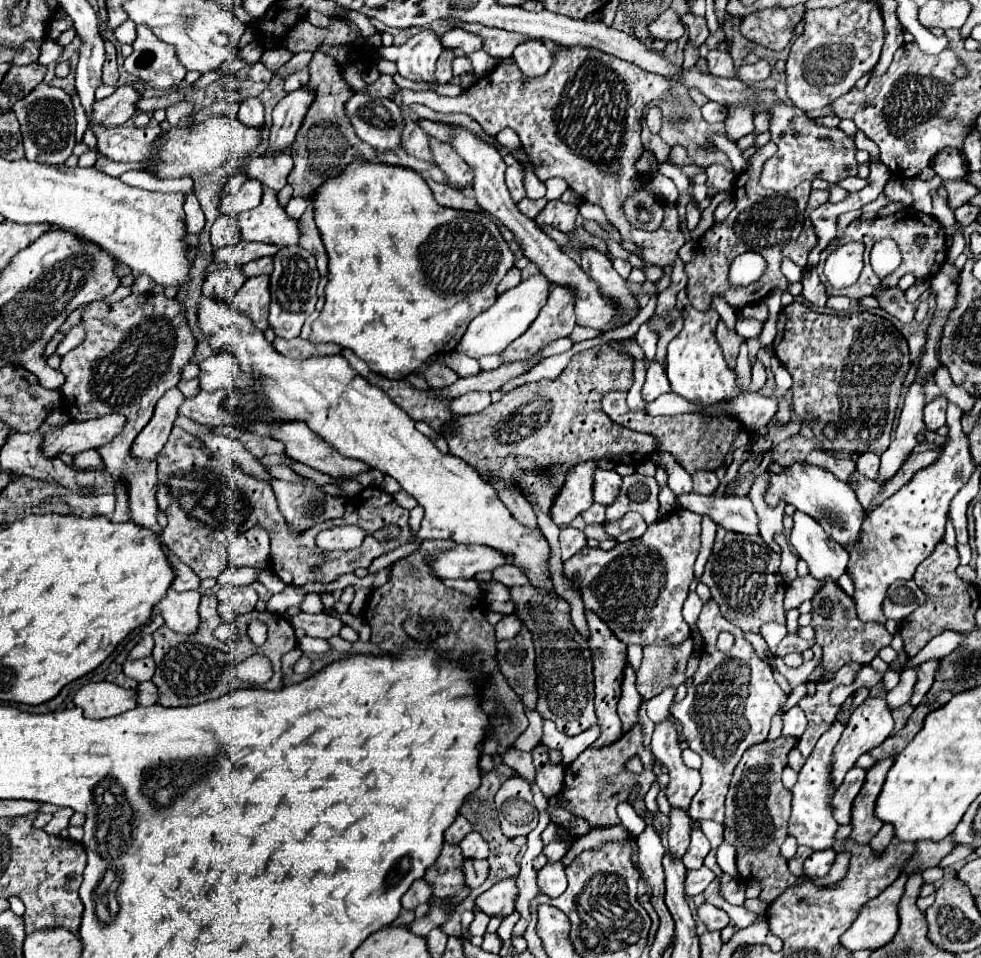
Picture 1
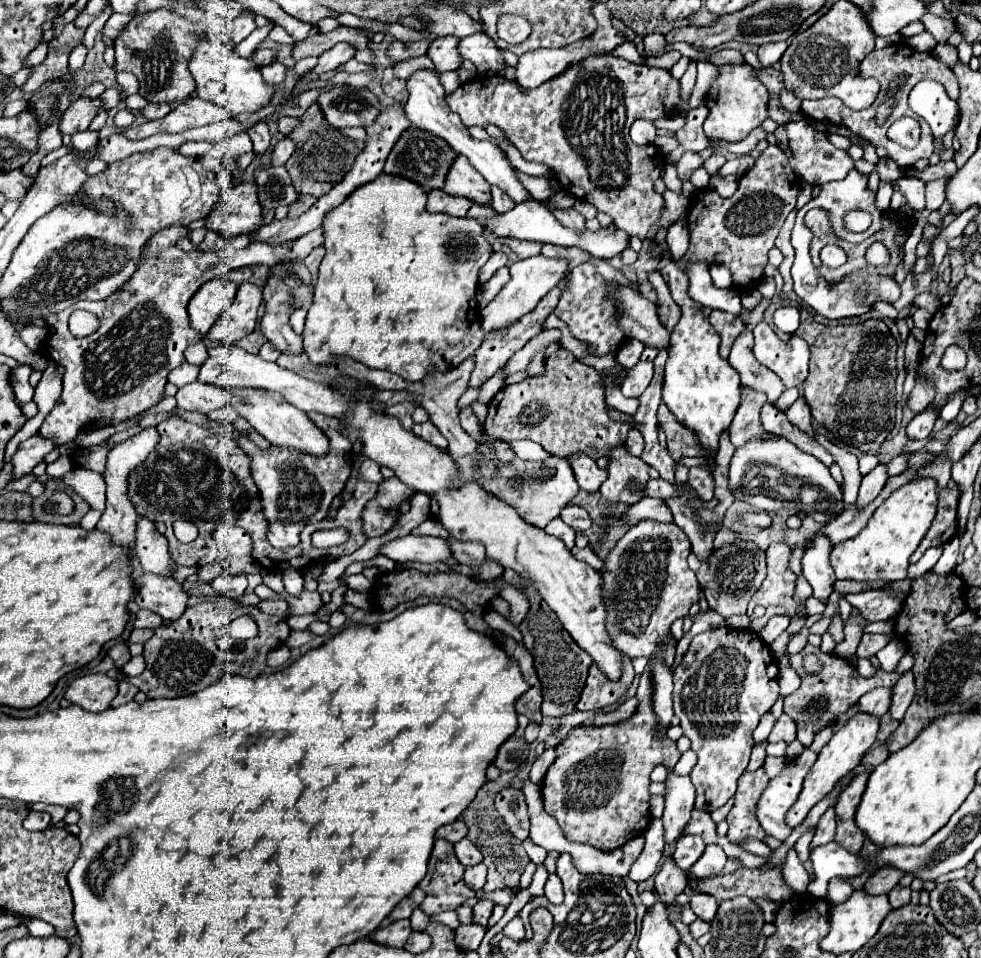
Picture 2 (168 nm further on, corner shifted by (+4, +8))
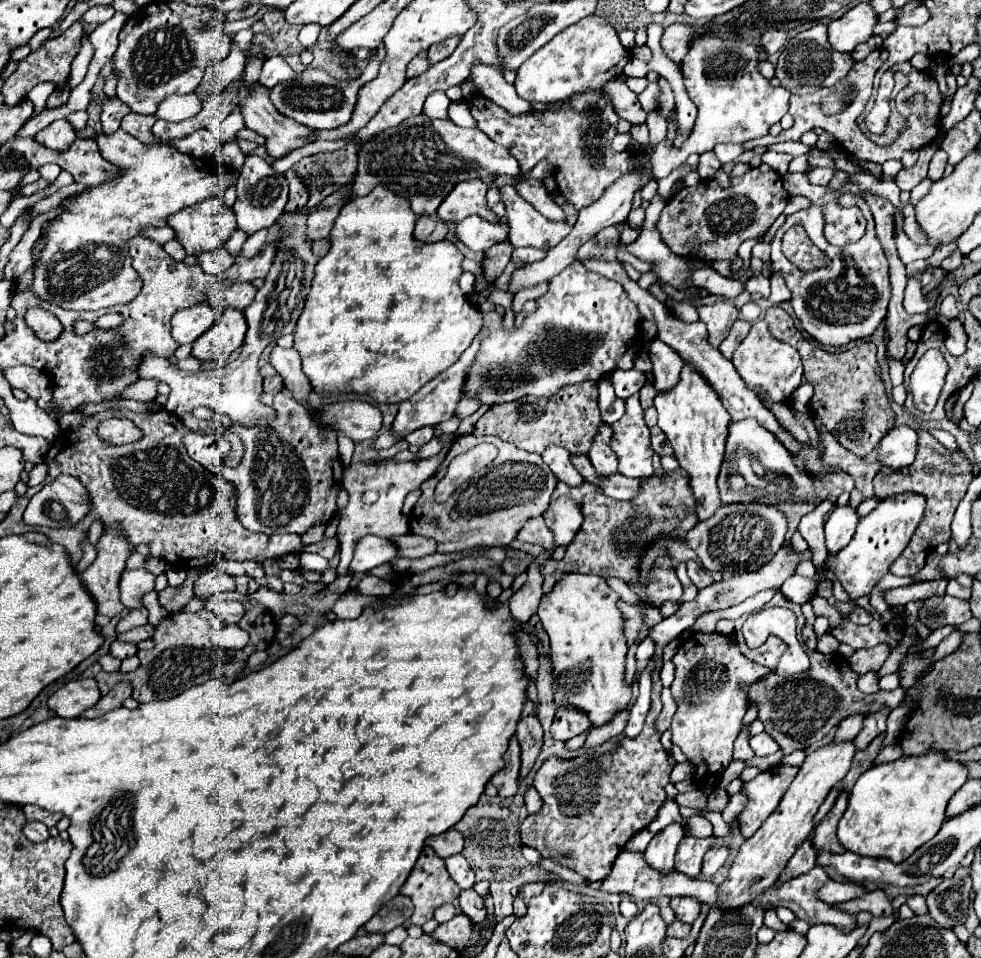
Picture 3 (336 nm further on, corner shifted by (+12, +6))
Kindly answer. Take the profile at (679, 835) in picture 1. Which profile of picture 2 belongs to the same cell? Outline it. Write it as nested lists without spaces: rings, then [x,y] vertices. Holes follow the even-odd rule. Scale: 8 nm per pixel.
[[[669,855],[665,857],[657,877],[655,877],[655,891],[661,895],[661,901],[669,905],[687,885],[687,873],[681,871],[681,867],[675,863],[675,859]]]

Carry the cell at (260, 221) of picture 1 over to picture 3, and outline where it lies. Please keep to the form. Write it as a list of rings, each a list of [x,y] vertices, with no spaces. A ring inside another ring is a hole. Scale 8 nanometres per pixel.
[[[205,199],[205,203],[197,203],[197,207],[187,207],[185,211],[173,213],[167,217],[167,225],[175,231],[175,239],[183,245],[185,253],[193,257],[197,257],[203,251],[223,247],[225,239],[237,229],[235,215],[223,205],[223,199]]]

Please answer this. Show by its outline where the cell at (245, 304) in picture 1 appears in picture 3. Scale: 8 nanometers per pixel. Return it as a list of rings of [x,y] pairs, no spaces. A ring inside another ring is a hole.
[[[225,309],[217,323],[193,343],[191,355],[209,363],[211,367],[223,367],[229,355],[243,345],[247,333],[247,323],[241,311]]]

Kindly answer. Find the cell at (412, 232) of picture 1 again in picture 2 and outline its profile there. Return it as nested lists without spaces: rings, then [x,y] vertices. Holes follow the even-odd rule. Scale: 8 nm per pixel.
[[[381,173],[379,177],[375,177],[375,181],[369,181],[361,187],[357,187],[341,205],[333,207],[325,215],[325,219],[323,219],[325,243],[323,245],[325,245],[327,253],[319,267],[319,277],[313,287],[313,305],[307,311],[307,323],[305,323],[305,331],[303,331],[303,345],[305,345],[305,353],[309,355],[311,363],[329,363],[331,355],[347,355],[371,369],[385,369],[385,371],[391,371],[391,373],[403,377],[405,381],[419,381],[425,377],[425,373],[429,369],[447,371],[447,369],[457,367],[465,357],[473,355],[475,349],[481,345],[485,335],[481,333],[481,329],[475,329],[475,333],[469,335],[469,327],[479,317],[479,313],[477,313],[479,311],[477,309],[479,269],[493,255],[491,243],[485,237],[485,227],[477,219],[451,217],[447,213],[431,213],[431,211],[427,211],[425,203],[427,203],[427,193],[421,189],[421,185],[417,185],[415,181],[409,181],[405,177]]]

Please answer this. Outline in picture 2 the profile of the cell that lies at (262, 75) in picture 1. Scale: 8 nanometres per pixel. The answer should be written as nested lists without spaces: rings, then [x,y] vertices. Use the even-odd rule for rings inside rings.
[[[273,61],[265,67],[261,67],[261,73],[263,73],[263,79],[269,83],[269,85],[277,85],[283,81],[285,77],[285,65],[279,63],[279,61]]]

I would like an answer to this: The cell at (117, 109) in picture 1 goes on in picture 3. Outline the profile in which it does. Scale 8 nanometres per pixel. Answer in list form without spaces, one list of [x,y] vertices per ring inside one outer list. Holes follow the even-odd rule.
[[[57,119],[47,129],[39,131],[35,139],[37,139],[37,143],[41,143],[47,149],[67,151],[71,147],[71,143],[77,139],[77,135],[75,135],[75,131],[73,131],[73,127],[71,127],[69,121]]]

